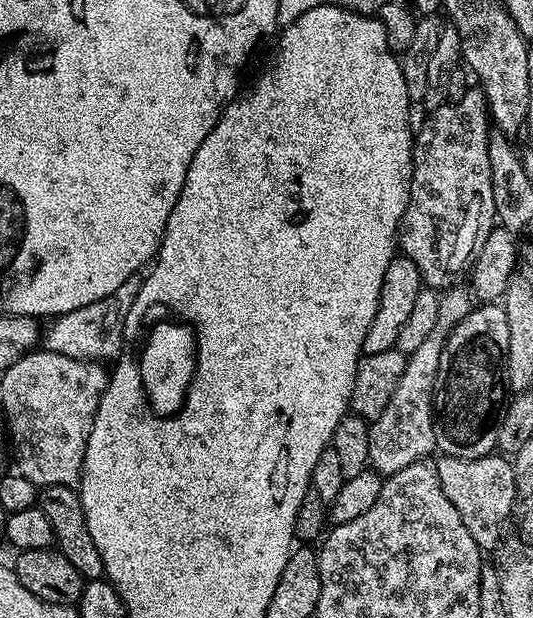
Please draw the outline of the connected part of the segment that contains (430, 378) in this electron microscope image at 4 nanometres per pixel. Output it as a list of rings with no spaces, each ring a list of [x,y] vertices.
[[[457,284],[441,294],[439,316],[431,336],[427,336],[423,345],[415,348],[415,352],[407,355],[403,376],[399,376],[399,384],[395,384],[389,406],[383,408],[378,418],[372,419],[369,428],[369,466],[382,476],[399,472],[399,468],[407,468],[407,464],[428,459],[432,455],[429,453],[434,453],[437,441],[433,427],[433,389],[439,372],[439,356],[451,331],[475,305],[470,291],[466,287],[465,290],[461,284]]]

